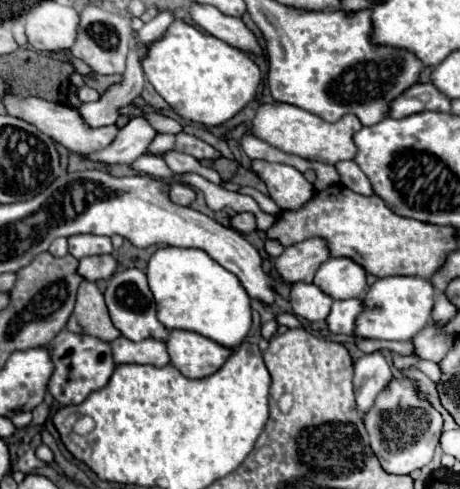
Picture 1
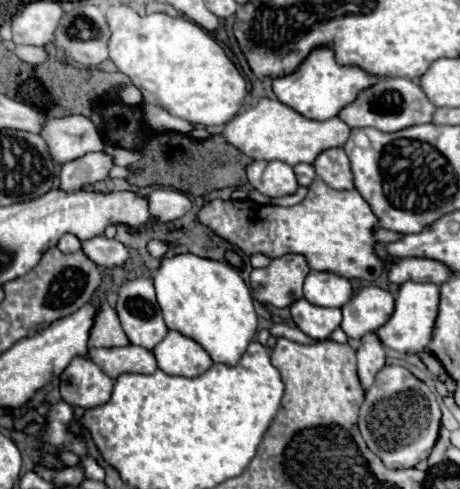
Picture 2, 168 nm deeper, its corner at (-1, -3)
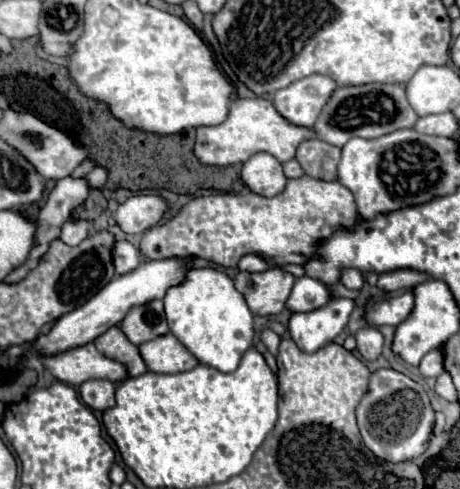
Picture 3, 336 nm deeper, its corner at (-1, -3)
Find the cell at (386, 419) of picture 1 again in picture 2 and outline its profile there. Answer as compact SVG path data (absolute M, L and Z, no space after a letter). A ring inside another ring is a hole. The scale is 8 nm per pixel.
M384 366L360 408L360 434L386 468L414 468L426 460L438 440L440 406L432 390L402 366Z

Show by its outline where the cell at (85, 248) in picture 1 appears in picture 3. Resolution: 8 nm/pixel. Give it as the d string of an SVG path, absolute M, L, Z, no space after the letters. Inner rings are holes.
M116 242L114 246L114 266L118 274L132 272L140 264L140 254L130 242Z

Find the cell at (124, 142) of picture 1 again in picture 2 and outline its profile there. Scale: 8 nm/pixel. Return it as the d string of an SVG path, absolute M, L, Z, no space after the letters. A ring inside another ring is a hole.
M90 152L86 156L80 156L78 160L66 162L62 166L60 188L64 190L84 188L92 182L106 178L112 166L114 166L114 158L106 152Z

